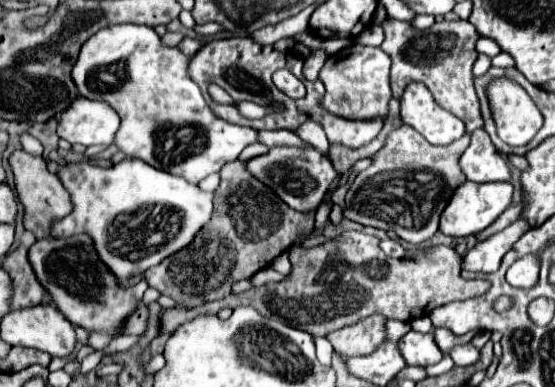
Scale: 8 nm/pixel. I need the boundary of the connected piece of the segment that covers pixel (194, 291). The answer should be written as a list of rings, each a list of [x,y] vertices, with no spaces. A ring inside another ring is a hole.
[[[233,160],[219,170],[221,184],[213,192],[213,216],[199,230],[189,246],[171,254],[161,264],[149,268],[145,278],[149,286],[165,296],[171,296],[179,306],[195,308],[201,302],[221,300],[231,294],[231,286],[237,280],[249,278],[255,272],[267,268],[281,252],[291,248],[303,228],[311,234],[315,224],[315,212],[295,212],[277,198],[273,190],[267,190],[245,170],[245,162]]]

